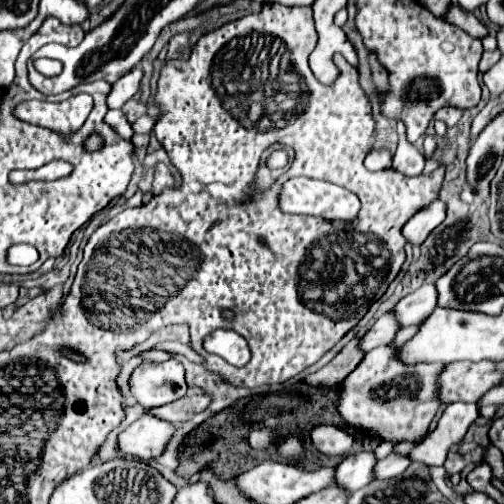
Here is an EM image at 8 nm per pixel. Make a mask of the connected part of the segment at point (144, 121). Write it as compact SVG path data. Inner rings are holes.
M141 117L141 119L137 119L137 121L133 123L135 135L147 135L147 133L153 129L153 123L155 123L155 119L151 119L151 117Z

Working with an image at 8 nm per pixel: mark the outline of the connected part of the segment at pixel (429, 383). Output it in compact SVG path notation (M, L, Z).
M381 345L365 353L355 371L341 381L341 393L339 399L335 399L335 409L341 421L367 437L379 437L389 443L411 441L419 445L427 437L431 419L441 405L433 399L437 393L433 379L437 379L437 371L441 371L441 367L443 365L439 363L417 363L407 367L397 359L397 349Z

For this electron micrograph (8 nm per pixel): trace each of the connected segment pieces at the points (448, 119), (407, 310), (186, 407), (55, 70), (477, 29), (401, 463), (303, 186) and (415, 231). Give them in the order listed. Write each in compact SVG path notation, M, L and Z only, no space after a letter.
M443 107L435 113L435 119L443 121L447 127L453 127L459 121L459 117L461 117L461 111L455 107Z
M427 283L423 287L419 287L417 291L409 293L407 297L403 297L395 309L393 315L397 319L397 323L401 327L409 327L409 325L419 325L427 319L427 315L437 307L437 291L435 285Z
M193 395L193 397L183 397L183 399L177 399L173 403L155 407L155 409L147 409L145 413L151 415L151 417L169 421L171 425L177 425L177 423L187 421L193 415L201 413L207 405L209 405L209 397L207 395Z
M40 58L33 62L34 67L37 71L47 77L53 77L61 73L63 66L56 66L59 61Z
M451 5L451 11L447 13L447 21L453 23L453 25L457 25L457 27L461 27L465 33L469 33L475 39L483 39L489 33L487 27L473 13L463 11L457 5Z
M391 453L389 457L385 457L383 461L379 461L373 467L373 481L385 481L385 479L397 477L409 467L409 463L411 463L409 457L399 457L399 455Z
M291 177L283 183L279 193L279 207L285 213L303 213L303 215L317 215L323 219L341 219L341 221L353 221L359 215L361 203L357 195L347 191L345 187L339 187L329 181L317 181L309 177Z
M435 199L431 205L427 205L425 209L421 209L417 215L413 215L413 219L409 219L409 223L403 227L403 235L407 241L411 241L413 245L421 245L427 235L443 223L447 213L447 205L441 199Z

